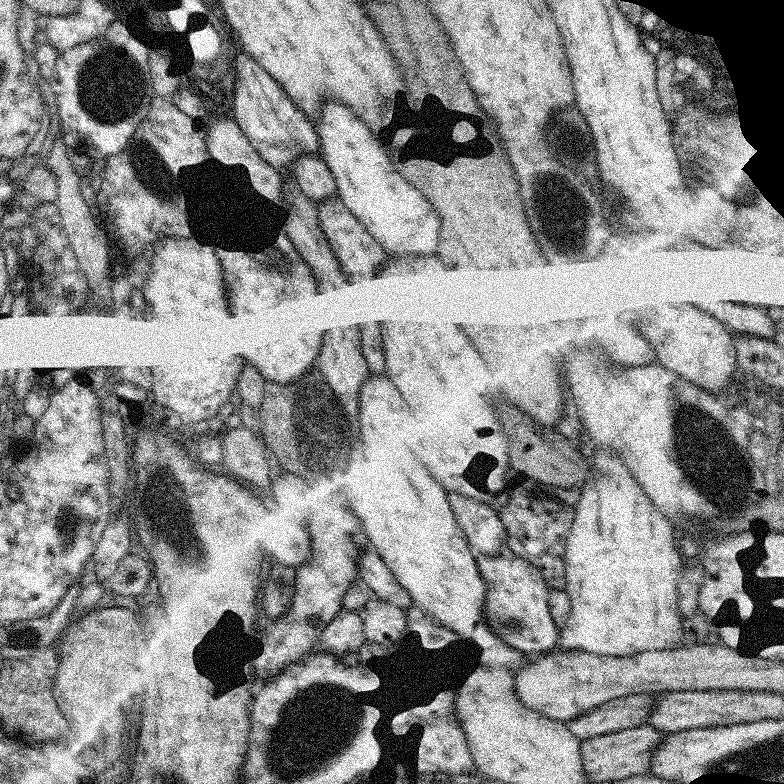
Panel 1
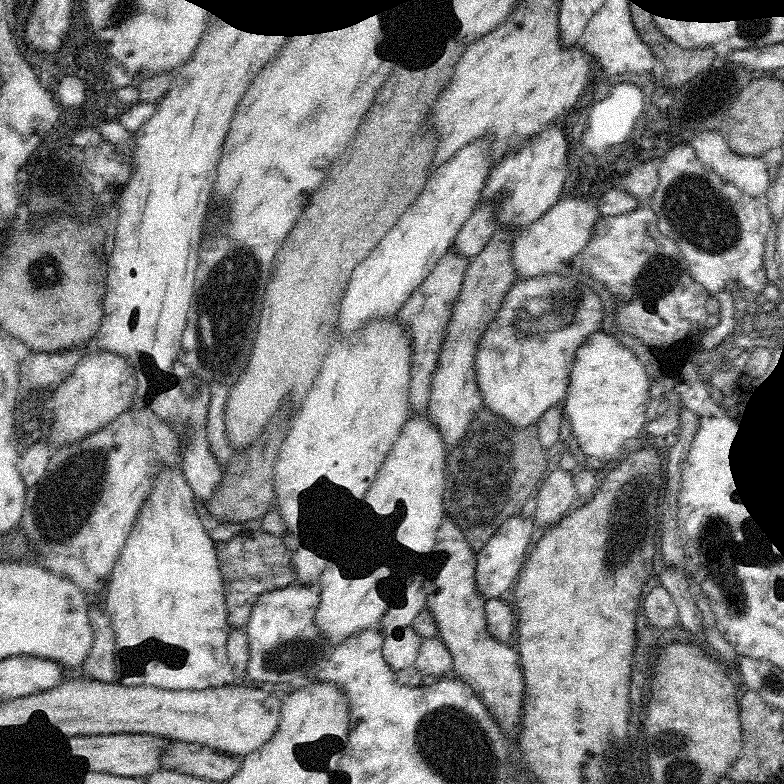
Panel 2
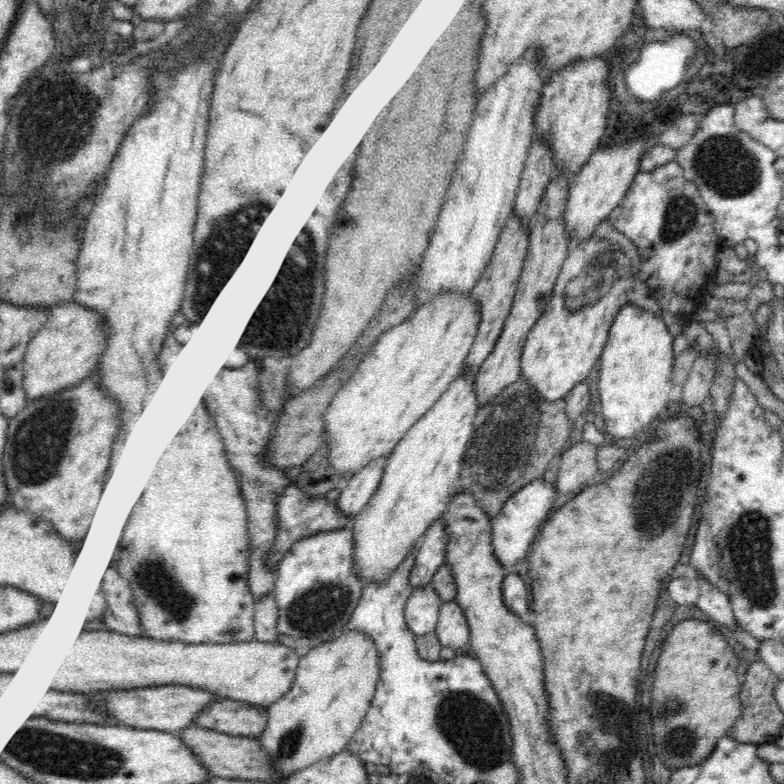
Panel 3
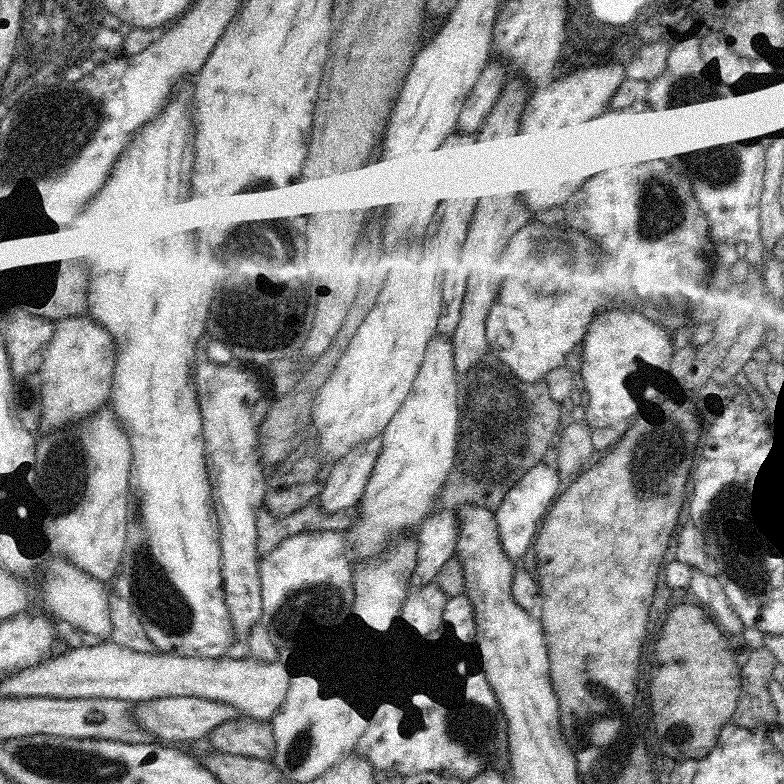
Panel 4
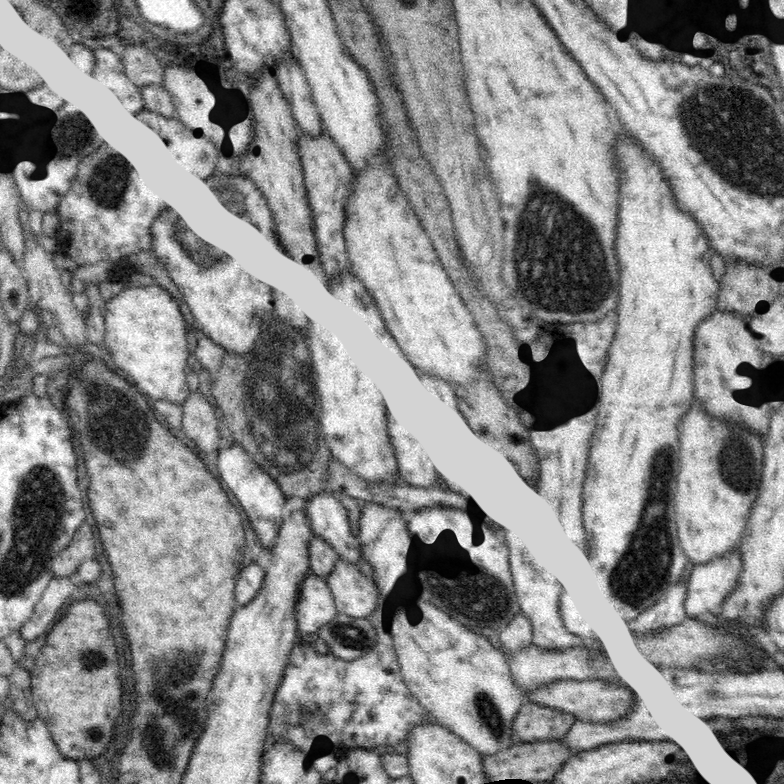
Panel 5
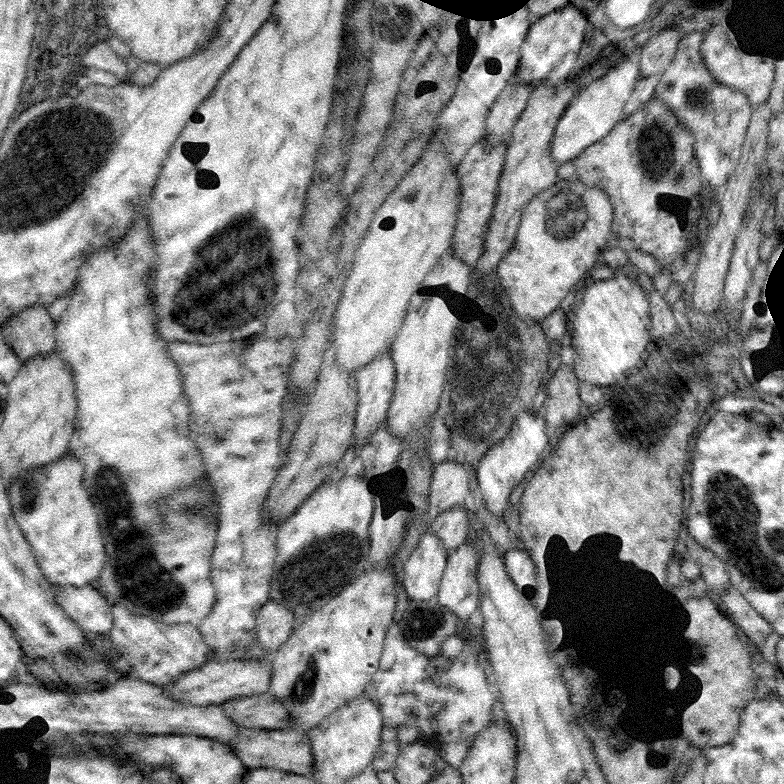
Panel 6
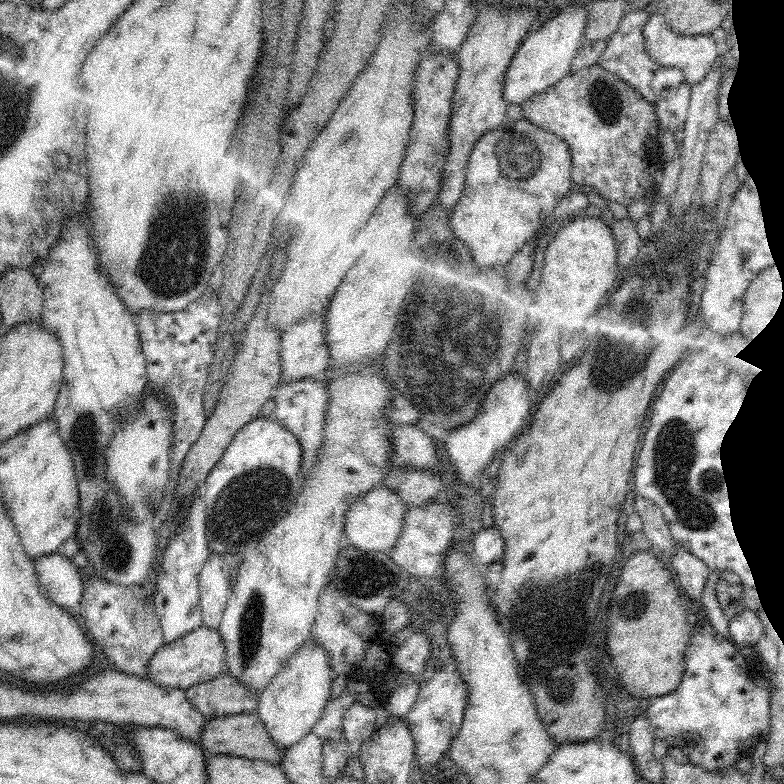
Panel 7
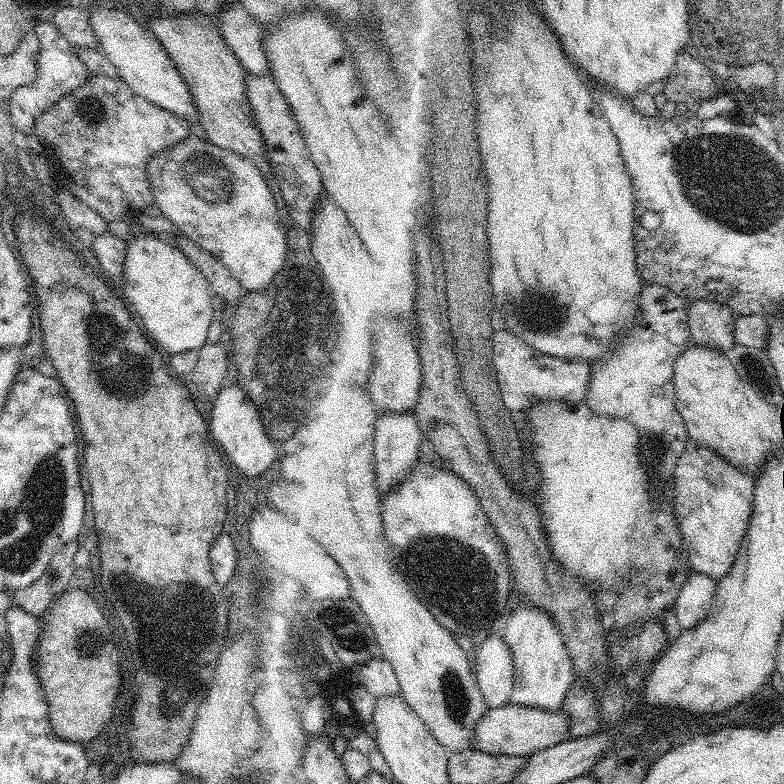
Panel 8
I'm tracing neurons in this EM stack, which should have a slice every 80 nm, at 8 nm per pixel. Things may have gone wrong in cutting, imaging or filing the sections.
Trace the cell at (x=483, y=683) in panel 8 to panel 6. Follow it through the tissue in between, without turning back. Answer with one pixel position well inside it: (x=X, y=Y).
(x=274, y=622)

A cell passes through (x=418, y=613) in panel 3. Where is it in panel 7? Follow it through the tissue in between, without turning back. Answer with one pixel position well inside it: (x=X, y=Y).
(x=372, y=525)

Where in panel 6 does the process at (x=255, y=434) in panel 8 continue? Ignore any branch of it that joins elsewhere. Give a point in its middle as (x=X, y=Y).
(x=501, y=469)

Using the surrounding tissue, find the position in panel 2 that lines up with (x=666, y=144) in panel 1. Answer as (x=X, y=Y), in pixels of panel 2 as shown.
(x=121, y=225)

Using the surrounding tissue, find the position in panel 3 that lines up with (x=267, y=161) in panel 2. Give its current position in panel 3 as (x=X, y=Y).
(x=263, y=109)

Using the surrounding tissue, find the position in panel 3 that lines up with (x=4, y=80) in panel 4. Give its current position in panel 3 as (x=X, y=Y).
(x=9, y=64)

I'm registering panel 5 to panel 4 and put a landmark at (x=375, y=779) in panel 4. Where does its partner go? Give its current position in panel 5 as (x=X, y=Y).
(x=414, y=759)

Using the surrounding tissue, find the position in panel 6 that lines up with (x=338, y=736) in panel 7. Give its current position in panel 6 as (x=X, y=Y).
(x=395, y=770)

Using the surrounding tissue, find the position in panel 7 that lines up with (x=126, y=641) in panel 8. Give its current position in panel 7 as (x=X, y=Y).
(x=600, y=610)

